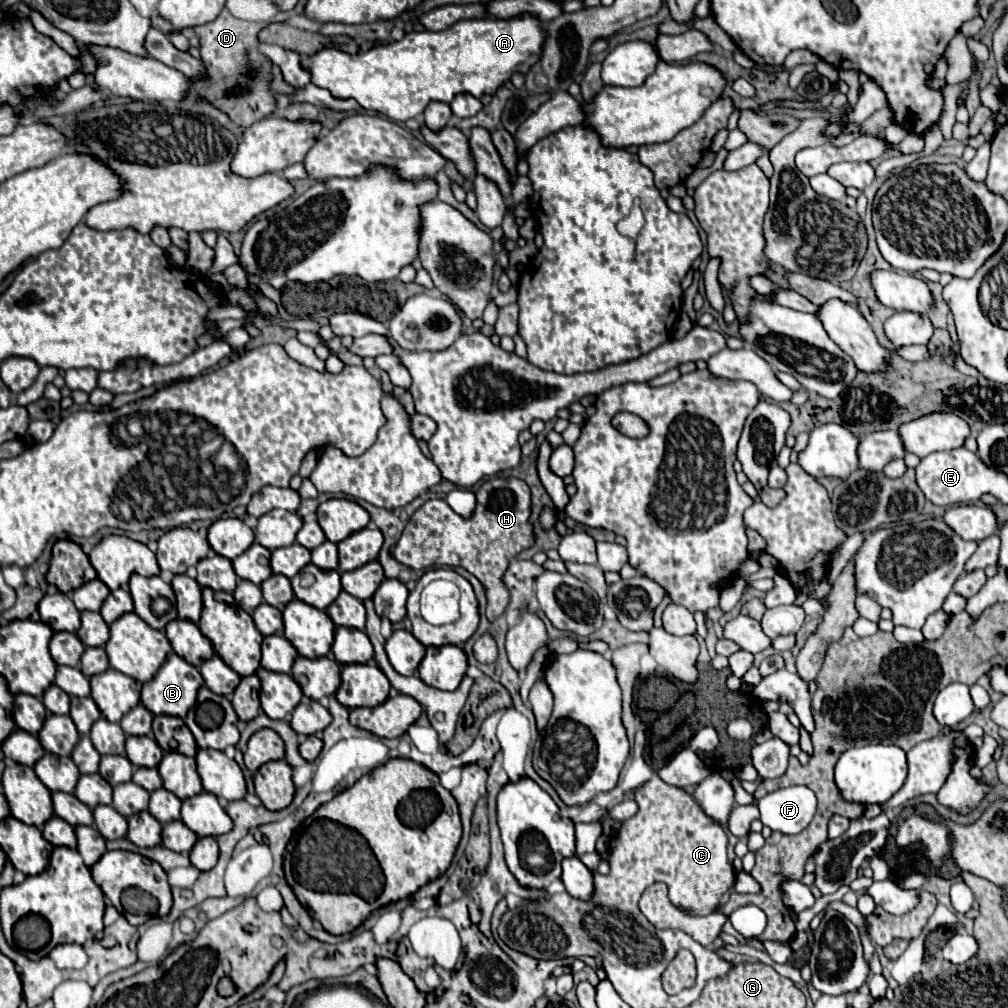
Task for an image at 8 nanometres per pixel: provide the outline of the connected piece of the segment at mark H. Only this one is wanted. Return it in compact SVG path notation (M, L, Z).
M493 478L481 484L481 488L475 492L477 496L477 506L471 514L471 518L463 518L459 514L455 514L451 510L451 506L443 500L427 500L407 522L399 542L393 548L393 556L413 568L413 570L423 570L429 566L461 566L467 572L471 572L485 588L485 596L487 596L487 618L493 622L495 618L499 618L511 596L509 590L503 584L503 574L507 572L509 564L517 558L517 554L525 548L531 548L535 544L535 530L529 522L531 518L531 490L527 486L527 482L519 480L519 478Z

